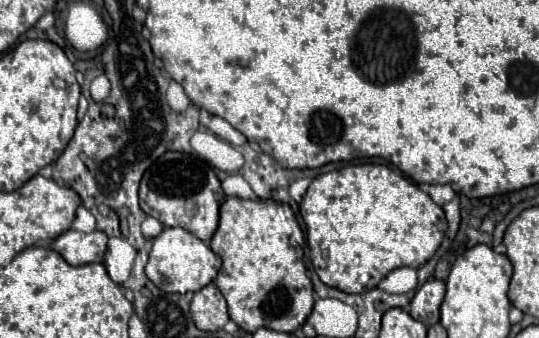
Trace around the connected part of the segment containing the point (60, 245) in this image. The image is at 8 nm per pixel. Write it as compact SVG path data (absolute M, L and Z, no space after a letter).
M68 229L60 233L50 247L58 251L70 265L102 263L102 255L106 253L106 239L108 237L102 231L82 233Z

